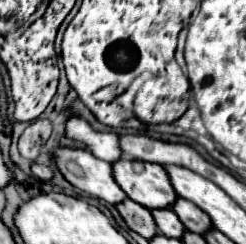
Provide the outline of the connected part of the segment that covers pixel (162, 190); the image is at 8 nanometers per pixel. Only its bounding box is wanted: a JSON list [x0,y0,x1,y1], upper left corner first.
[113,159,177,209]

